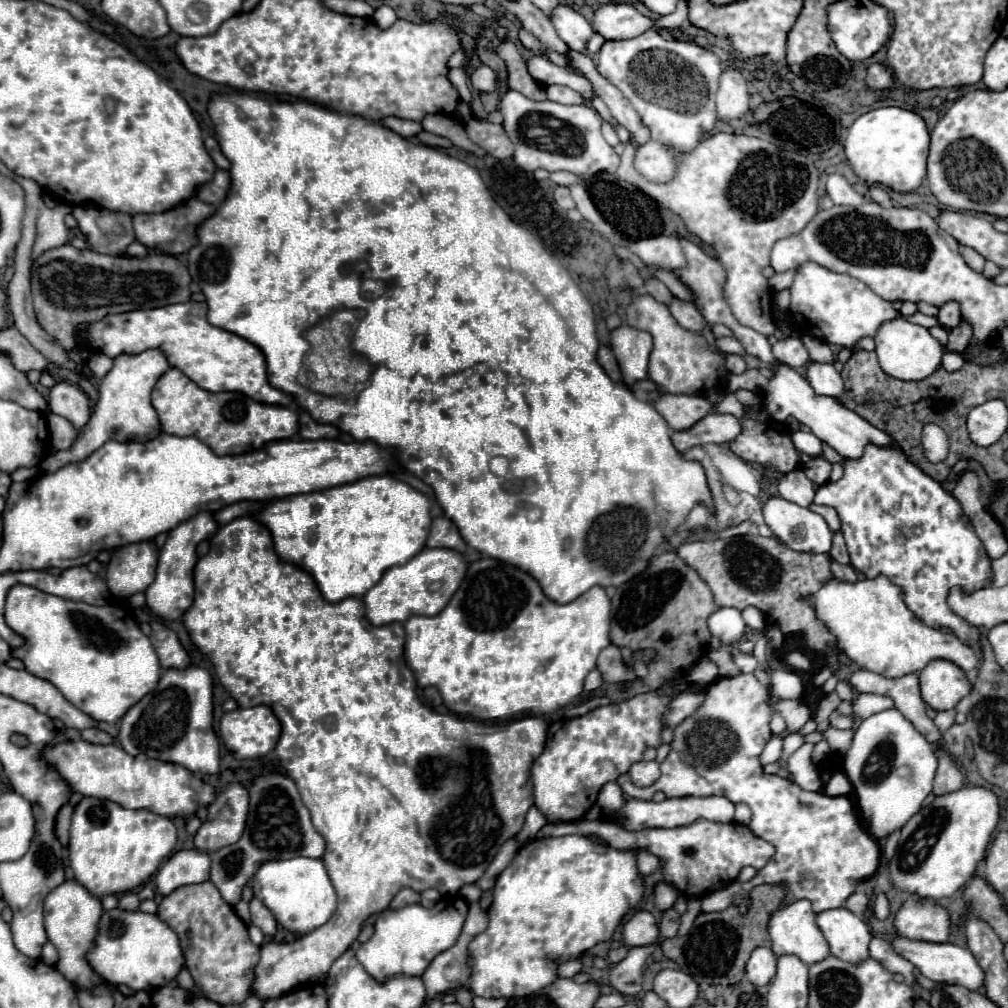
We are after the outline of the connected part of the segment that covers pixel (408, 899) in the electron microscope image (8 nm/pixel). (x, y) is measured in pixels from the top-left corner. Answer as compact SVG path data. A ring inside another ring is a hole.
M402 889L402 891L392 899L390 907L392 907L392 909L398 909L398 907L406 907L406 905L418 903L418 901L420 901L420 895L418 895L416 891L412 891L412 889Z

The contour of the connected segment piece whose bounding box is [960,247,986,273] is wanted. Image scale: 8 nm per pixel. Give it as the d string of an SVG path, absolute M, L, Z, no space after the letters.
M960 247L960 253L962 253L962 257L964 257L964 261L966 261L966 265L970 267L970 269L974 269L976 273L982 273L982 265L984 265L984 257L980 255L978 257L978 253L974 251L974 249L970 249L970 247Z

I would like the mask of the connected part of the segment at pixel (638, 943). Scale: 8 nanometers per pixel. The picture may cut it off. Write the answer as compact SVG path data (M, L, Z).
M636 911L630 921L622 927L622 941L628 947L644 947L652 945L660 939L660 929L656 925L656 919L648 911Z

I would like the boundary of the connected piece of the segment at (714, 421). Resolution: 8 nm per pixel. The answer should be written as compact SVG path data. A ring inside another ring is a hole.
M706 415L696 425L686 431L674 431L672 443L674 447L684 453L690 447L706 445L706 443L728 443L740 433L740 423L734 415Z

